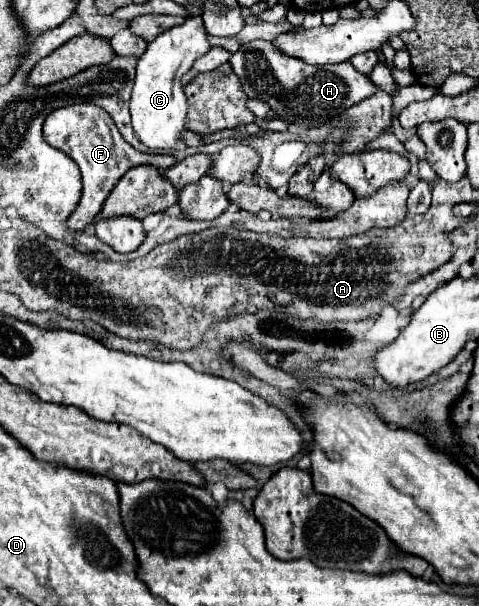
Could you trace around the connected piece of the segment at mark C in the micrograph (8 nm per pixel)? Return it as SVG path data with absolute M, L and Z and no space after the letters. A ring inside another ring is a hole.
M188 17L182 25L176 25L160 33L152 43L148 43L146 53L140 57L136 67L136 79L130 99L130 115L136 137L152 149L176 149L180 143L180 133L186 129L186 97L180 83L182 75L188 73L198 57L210 51L208 33L204 29L202 17Z

